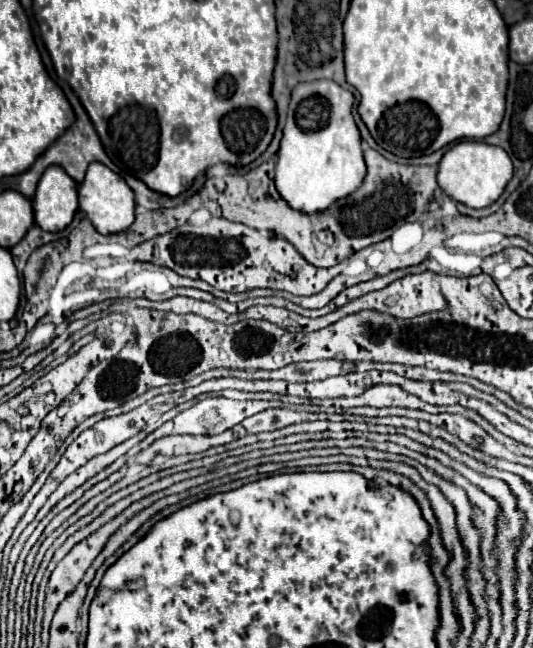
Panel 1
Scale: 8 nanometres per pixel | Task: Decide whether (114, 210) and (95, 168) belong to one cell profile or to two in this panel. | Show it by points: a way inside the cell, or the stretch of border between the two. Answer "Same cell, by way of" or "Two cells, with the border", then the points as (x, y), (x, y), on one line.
Same cell, by way of (102, 190)

